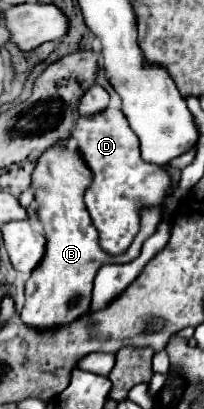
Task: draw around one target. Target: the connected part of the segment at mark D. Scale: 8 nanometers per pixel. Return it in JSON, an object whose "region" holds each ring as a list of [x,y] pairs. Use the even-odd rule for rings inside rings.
{"region":[[[109,107],[95,119],[79,119],[73,139],[77,141],[79,157],[93,173],[83,201],[99,232],[101,248],[111,255],[124,253],[140,229],[141,209],[155,207],[169,193],[169,175],[163,167],[141,159],[139,139],[119,109]]]}

